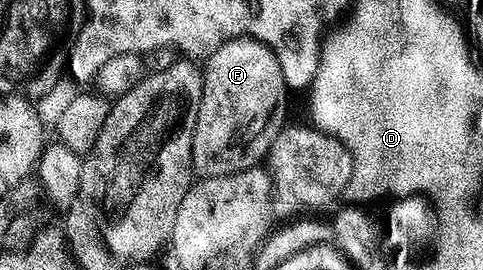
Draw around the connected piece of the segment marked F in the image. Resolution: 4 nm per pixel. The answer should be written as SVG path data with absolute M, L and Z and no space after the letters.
M242 38L226 41L205 63L198 125L194 125L192 170L200 179L251 172L264 162L272 142L286 126L290 88L282 77L278 57L256 39Z

